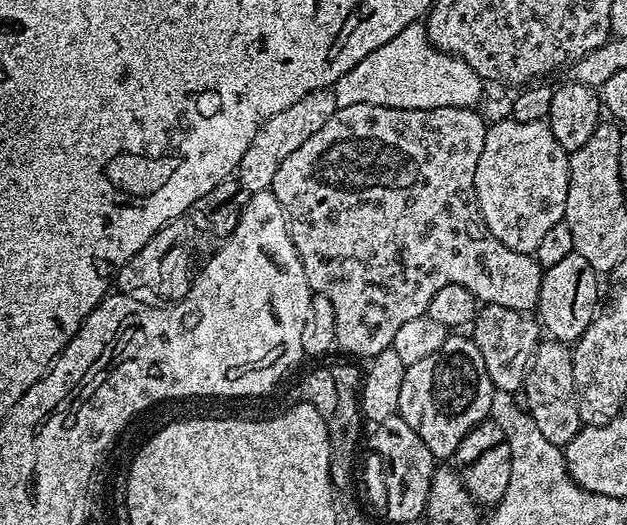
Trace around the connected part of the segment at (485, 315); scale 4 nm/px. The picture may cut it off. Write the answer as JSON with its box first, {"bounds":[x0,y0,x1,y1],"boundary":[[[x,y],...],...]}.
{"bounds":[471,304,542,394],"boundary":[[[494,304],[478,307],[471,325],[471,339],[475,346],[479,346],[479,354],[483,354],[483,366],[487,366],[487,374],[494,389],[499,392],[517,394],[522,391],[525,375],[529,372],[542,336],[542,329],[532,315]]]}

